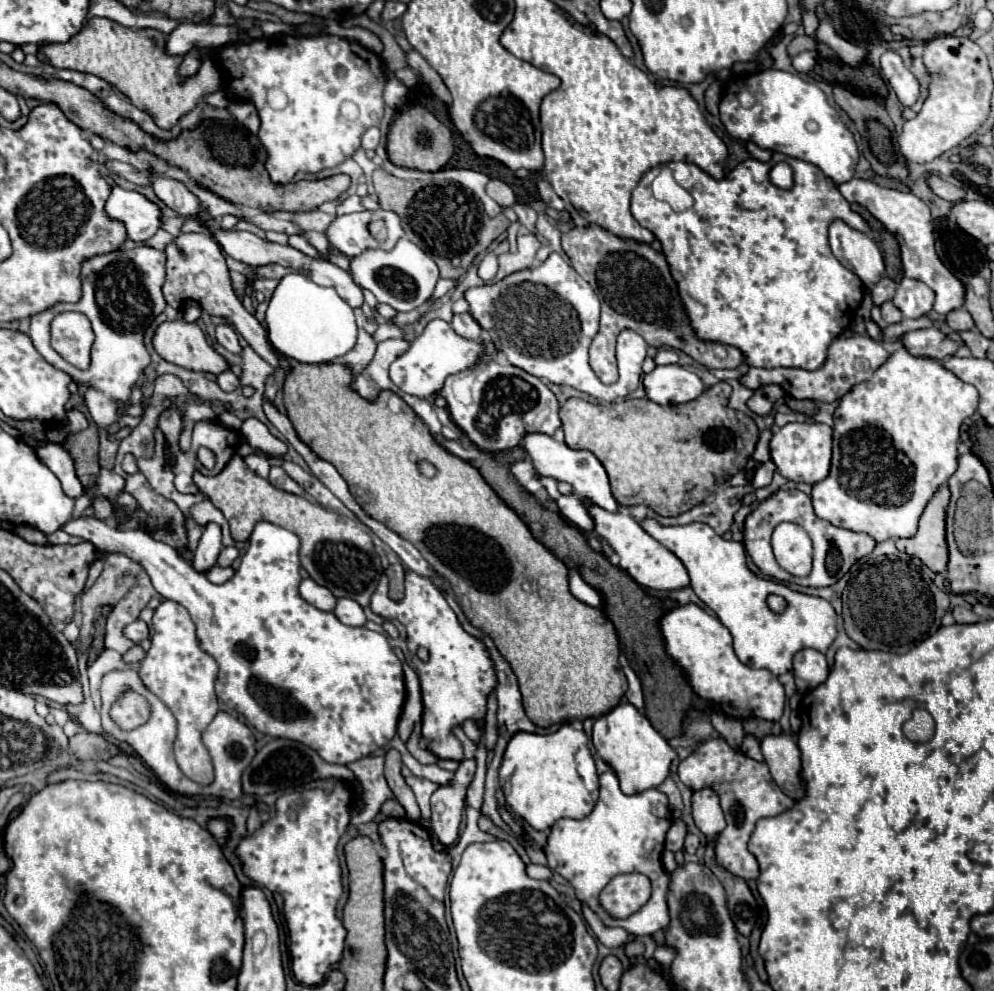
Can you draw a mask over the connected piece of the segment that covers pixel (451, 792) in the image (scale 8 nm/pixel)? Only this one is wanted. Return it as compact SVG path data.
M462 760L450 784L440 786L432 794L432 832L444 846L452 846L452 842L458 838L466 790L476 770L474 764L474 760Z

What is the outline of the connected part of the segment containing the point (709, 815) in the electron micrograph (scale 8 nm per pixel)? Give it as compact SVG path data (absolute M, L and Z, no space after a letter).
M696 790L692 792L692 816L700 832L712 840L716 834L720 834L726 826L722 806L718 802L718 794L714 790Z

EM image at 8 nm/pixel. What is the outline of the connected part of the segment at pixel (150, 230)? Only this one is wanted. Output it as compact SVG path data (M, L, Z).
M114 186L106 202L106 212L126 224L128 238L134 242L144 242L162 228L160 206L136 190Z

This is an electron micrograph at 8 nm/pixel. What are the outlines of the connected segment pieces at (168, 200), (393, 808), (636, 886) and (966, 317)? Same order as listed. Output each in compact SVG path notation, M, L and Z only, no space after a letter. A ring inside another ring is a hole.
M154 176L154 190L158 194L158 198L168 206L168 208L174 208L178 214L194 214L200 206L198 198L194 194L190 194L186 190L186 186L182 182L176 182L172 178L158 178Z
M387 800L383 804L382 812L390 817L402 818L403 816L403 807L398 803L397 800Z
M620 874L612 878L612 882L602 890L600 904L616 918L626 918L640 910L650 896L650 880L648 878L626 878Z
M964 308L952 310L952 312L946 316L946 322L948 322L948 326L950 326L954 332L964 332L964 330L972 330L972 328L974 328L974 320L970 318L970 312L964 310Z

